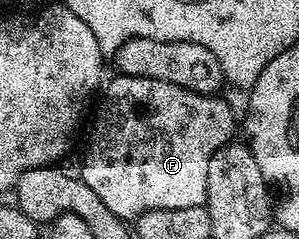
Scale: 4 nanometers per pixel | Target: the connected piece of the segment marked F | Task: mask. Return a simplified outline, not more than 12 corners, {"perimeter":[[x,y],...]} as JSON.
{"perimeter":[[114,76],[81,151],[120,219],[206,201],[212,94]]}

